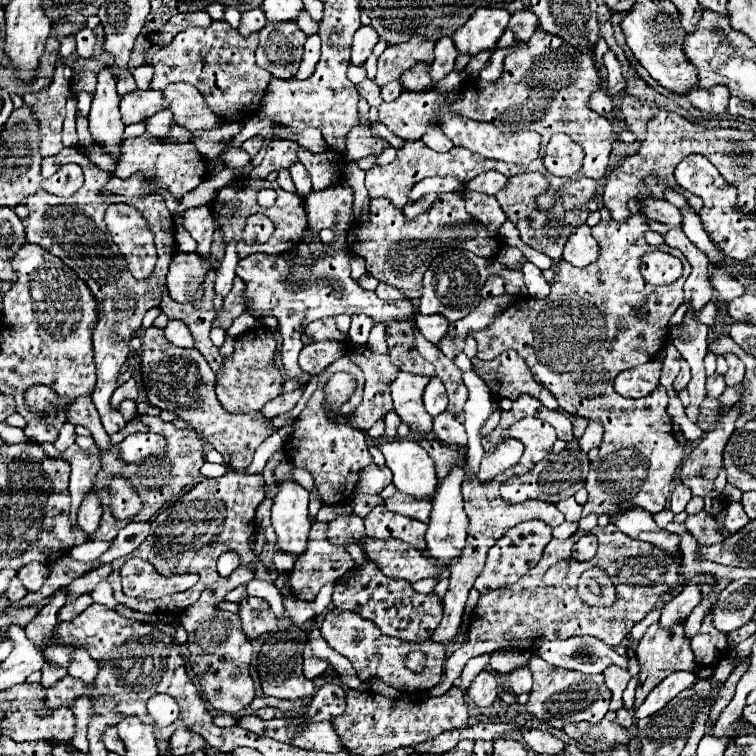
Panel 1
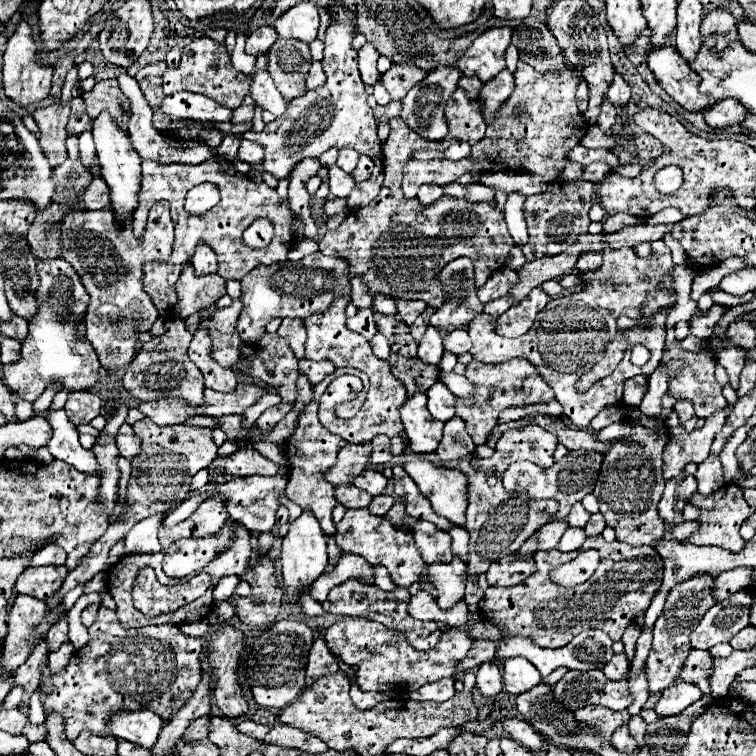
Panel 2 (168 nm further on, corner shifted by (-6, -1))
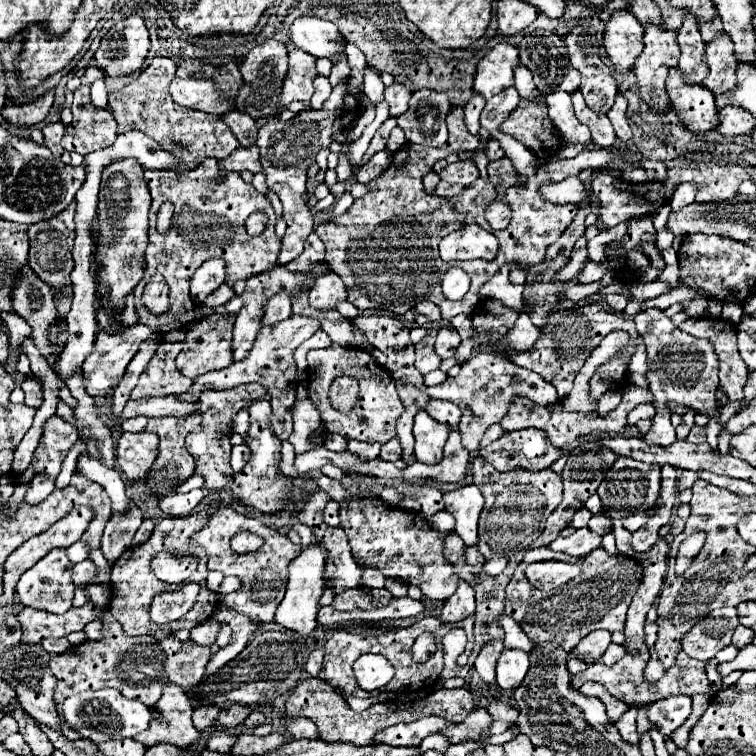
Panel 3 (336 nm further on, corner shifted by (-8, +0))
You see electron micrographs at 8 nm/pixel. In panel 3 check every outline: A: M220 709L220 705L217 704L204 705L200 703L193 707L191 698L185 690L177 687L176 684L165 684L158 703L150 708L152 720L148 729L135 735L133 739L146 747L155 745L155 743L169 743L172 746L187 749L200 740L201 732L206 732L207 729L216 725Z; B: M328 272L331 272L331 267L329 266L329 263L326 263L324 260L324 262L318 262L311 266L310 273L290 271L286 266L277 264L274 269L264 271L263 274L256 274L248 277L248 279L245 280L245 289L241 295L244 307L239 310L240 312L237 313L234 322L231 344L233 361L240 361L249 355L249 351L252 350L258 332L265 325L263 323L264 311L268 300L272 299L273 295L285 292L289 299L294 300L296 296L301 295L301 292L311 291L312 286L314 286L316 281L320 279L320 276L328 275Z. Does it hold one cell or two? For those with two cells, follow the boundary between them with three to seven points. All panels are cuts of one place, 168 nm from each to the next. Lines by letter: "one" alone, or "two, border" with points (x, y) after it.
A: two, border (194, 707), (191, 719), (195, 728), (201, 731)
B: one

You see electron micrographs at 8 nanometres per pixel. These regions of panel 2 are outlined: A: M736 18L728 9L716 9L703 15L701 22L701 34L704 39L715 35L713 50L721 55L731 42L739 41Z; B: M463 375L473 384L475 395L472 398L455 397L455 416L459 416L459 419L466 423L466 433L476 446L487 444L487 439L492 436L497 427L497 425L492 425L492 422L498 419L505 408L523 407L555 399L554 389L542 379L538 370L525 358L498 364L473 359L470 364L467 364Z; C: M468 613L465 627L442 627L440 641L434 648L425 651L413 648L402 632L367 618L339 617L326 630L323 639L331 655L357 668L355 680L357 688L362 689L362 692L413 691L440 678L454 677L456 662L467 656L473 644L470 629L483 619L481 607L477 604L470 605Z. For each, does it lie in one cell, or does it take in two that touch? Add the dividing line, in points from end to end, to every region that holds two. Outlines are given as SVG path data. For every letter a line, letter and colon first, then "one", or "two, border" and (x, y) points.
A: one
B: one
C: one

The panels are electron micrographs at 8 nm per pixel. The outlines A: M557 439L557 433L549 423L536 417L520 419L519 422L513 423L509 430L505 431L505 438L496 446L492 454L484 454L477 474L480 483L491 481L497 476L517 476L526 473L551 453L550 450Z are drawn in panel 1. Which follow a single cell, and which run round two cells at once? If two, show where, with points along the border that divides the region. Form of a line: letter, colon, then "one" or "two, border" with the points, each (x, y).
A: two, border (505, 438), (517, 438), (524, 447), (519, 460), (508, 474)

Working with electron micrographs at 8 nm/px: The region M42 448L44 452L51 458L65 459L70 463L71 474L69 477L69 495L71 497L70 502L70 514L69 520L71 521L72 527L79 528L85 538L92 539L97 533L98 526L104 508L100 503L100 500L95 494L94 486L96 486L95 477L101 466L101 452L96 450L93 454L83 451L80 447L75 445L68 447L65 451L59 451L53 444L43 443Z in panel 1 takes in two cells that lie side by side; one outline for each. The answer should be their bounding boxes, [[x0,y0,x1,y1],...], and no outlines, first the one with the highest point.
[[43,443,101,528],[77,490,104,540]]

